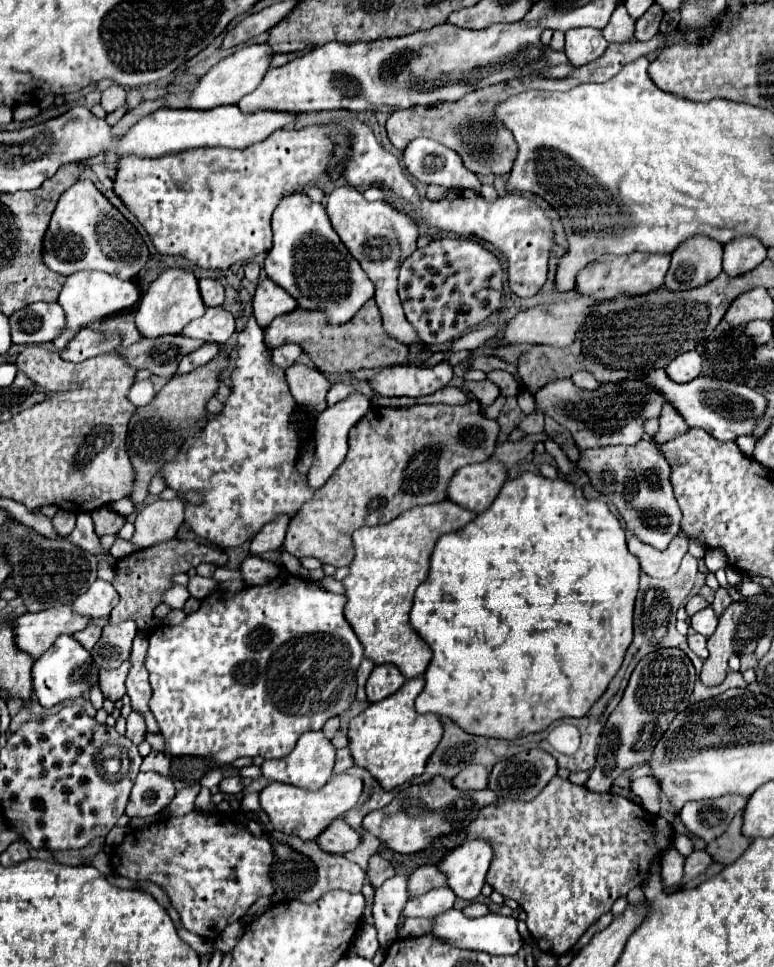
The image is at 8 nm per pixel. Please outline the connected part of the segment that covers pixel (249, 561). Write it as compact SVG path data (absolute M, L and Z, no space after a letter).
M246 557L240 563L240 573L246 585L264 585L280 575L280 567L260 557Z

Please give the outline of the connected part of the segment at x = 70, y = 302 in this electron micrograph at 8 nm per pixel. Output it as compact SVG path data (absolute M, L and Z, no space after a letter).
M78 271L78 273L68 275L64 281L64 287L60 291L60 297L58 297L58 303L62 305L68 319L66 319L66 327L64 327L62 335L54 341L56 349L62 351L68 345L68 341L88 323L92 323L96 319L110 317L124 309L130 309L138 303L138 299L140 299L138 287L132 281L118 279L116 275L110 275L104 271Z

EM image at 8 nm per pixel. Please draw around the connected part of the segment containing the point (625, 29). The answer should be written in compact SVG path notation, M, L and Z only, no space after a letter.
M618 3L618 7L612 13L610 23L602 29L602 35L610 43L626 43L634 33L634 23L636 21L628 15L624 3Z

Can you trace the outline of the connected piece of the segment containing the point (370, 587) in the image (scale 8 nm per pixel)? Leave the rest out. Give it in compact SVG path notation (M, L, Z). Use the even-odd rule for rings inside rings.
M440 501L434 505L408 509L386 525L360 527L352 535L354 559L350 563L348 577L342 579L348 597L344 617L356 631L356 637L364 647L364 657L376 663L366 683L366 695L370 703L382 701L384 697L392 695L404 685L406 679L424 675L432 653L408 621L414 591L428 575L426 557L432 555L436 539L444 533L464 527L474 517L476 513L464 507L456 507L452 501Z

